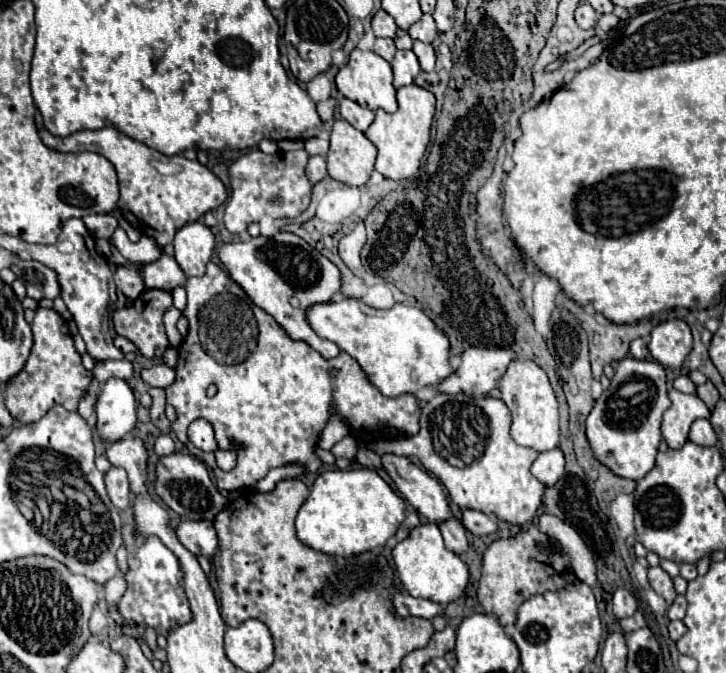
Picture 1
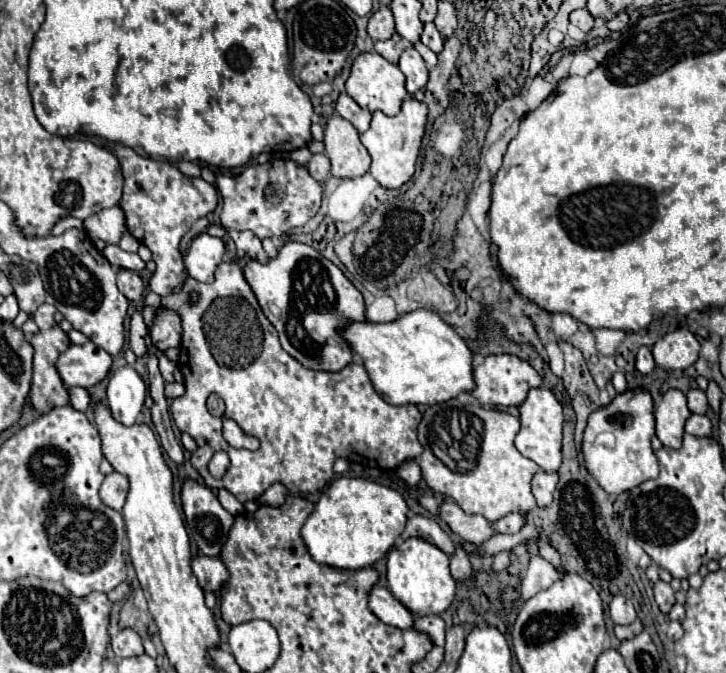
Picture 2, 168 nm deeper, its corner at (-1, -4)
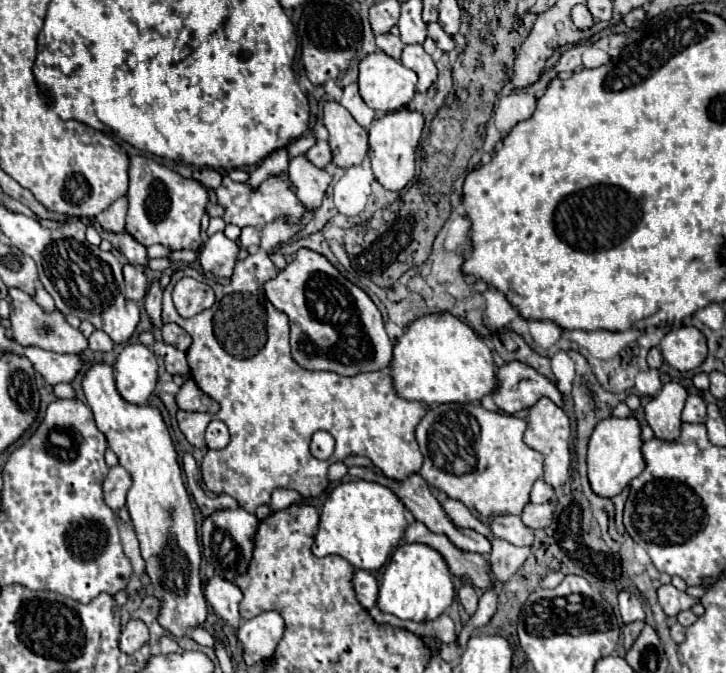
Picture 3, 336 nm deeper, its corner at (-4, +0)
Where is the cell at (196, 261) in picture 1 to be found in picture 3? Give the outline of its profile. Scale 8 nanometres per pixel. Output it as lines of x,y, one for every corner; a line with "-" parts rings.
222,231
208,237
204,251
198,255
204,271
214,271
222,267
222,277
232,277
234,265
238,261
238,243
228,239

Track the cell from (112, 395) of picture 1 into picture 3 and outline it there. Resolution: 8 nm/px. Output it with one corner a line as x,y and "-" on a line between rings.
130,343
118,355
114,365
116,369
116,387
128,403
142,405
156,389
158,381
158,357
156,353
142,345

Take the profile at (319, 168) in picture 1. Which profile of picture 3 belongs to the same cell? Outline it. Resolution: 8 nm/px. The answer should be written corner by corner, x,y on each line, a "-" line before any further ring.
316,139
316,143
308,149
306,157
308,157
308,161
310,161
310,163
314,163
316,167
324,169
324,167
332,161
332,153
330,153
330,145
328,145
328,141

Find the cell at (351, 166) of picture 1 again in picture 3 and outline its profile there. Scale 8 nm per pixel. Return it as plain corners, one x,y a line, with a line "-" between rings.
336,101
324,103
324,125
330,133
330,147
338,167
360,165
368,153
368,133

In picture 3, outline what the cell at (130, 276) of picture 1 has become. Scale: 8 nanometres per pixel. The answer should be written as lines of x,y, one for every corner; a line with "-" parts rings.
124,265
124,279
126,279
126,297
132,301
140,301
146,295
148,281
144,277
142,267
136,265

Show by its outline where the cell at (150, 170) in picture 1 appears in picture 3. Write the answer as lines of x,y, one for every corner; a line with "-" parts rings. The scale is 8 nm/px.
132,157
128,201
126,233
144,247
154,243
162,243
174,251
200,247
200,219
206,211
208,191
196,179
184,179
176,171
158,165
148,157

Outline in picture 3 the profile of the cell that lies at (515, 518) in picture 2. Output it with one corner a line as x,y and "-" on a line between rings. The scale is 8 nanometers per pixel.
550,499
548,503
542,503
542,505
534,505
534,503
528,503
522,511
522,521
532,527
532,529
544,529
552,523
552,515
556,511
556,499

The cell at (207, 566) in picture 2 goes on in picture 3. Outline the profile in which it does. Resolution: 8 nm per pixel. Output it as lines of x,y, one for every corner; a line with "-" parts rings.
214,575
204,585
204,595
206,595
206,601
212,605
212,609
224,623
228,623
234,629
240,627
242,619
238,613
238,603
242,601
242,591
234,583
228,583
226,579
220,579

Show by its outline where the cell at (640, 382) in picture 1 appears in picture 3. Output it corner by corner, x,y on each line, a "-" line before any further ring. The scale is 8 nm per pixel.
608,417
600,421
592,433
588,443
588,479
592,491
600,497
614,497
618,495
640,471
644,471
644,457
642,457
642,439
640,439
640,423
636,417

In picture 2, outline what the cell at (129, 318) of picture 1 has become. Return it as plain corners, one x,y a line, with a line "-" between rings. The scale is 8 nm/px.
157,307
153,325
147,331
153,347
159,351
167,351
169,347
179,347
181,333
183,333
181,317
167,307

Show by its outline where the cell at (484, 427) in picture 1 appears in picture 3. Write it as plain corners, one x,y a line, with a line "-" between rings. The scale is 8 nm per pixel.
432,405
416,427
416,441
424,455
424,465
418,473
430,487
462,501
484,523
496,515
520,515
530,501
534,481
542,477
544,463
544,457
522,441
524,431
524,419
486,411
482,405

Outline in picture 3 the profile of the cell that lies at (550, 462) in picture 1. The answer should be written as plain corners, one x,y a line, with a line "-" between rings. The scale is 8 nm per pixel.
538,479
532,487
532,493
530,493
530,501
532,503
546,503
550,497
554,495
554,489
548,487
548,483
544,483
544,479

